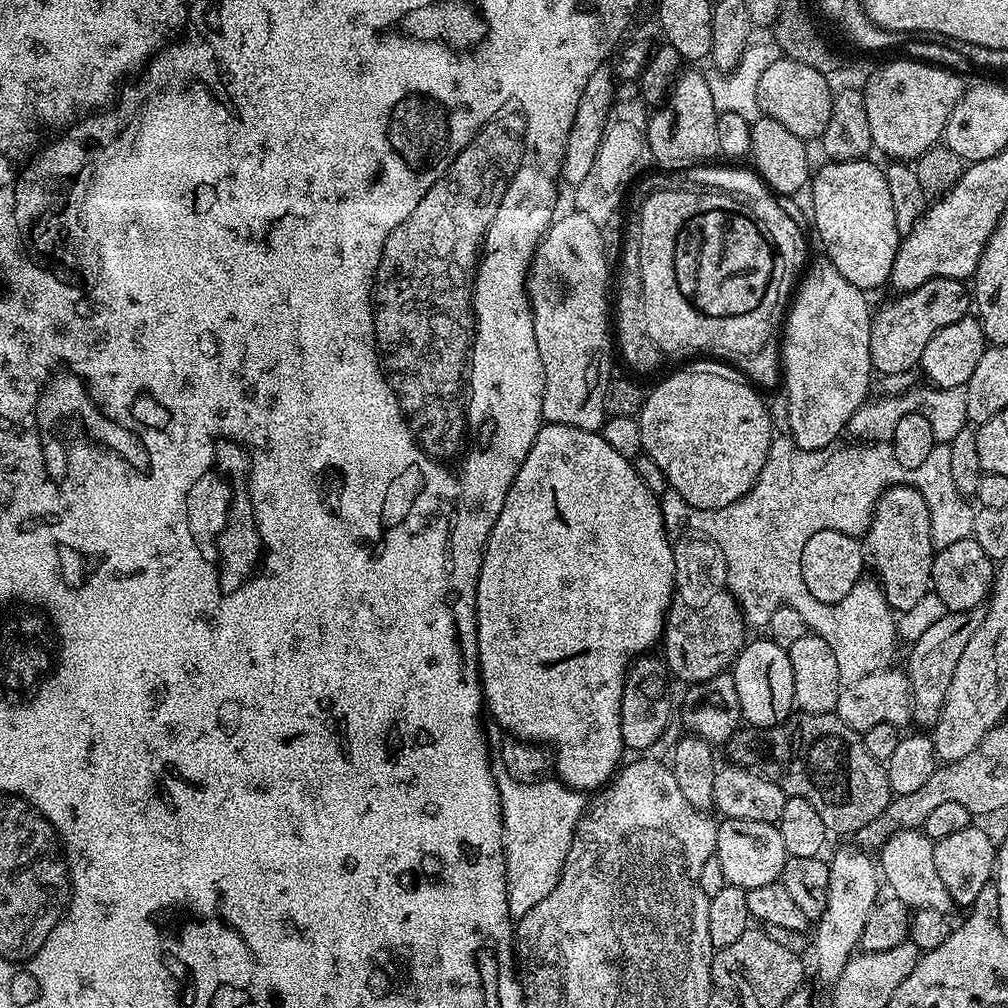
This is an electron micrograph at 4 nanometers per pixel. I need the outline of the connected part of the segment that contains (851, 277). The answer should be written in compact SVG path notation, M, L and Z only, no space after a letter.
M871 159L862 160L834 160L824 162L820 169L815 169L814 175L810 180L810 193L812 192L812 220L816 223L816 236L824 243L826 258L838 270L838 274L842 274L842 278L846 278L846 282L850 282L854 286L865 290L871 288L880 288L883 284L887 285L892 277L892 267L894 266L894 258L900 249L900 241L902 234L898 230L898 226L894 222L894 205L890 202L890 186L886 186L886 178L884 177L884 168L881 165L871 164Z

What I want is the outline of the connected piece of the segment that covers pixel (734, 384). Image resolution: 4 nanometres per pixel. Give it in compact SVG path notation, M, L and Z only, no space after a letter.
M724 362L717 364L720 364L717 368L684 368L666 377L653 392L645 395L638 417L643 455L650 457L658 470L662 470L671 491L678 493L690 506L702 510L725 508L745 496L758 474L762 474L766 454L774 439L765 397L760 397L763 395L751 383L745 382L739 371L731 372Z

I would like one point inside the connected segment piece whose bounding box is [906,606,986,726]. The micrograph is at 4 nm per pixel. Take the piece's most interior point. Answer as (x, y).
(932, 659)

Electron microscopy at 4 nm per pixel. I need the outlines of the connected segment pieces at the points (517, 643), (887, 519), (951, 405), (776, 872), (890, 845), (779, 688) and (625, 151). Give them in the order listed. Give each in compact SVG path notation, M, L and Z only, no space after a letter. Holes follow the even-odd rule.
M545 423L534 438L534 442L530 446L530 454L526 454L526 462L522 462L522 466L518 470L518 474L514 478L514 482L510 486L510 490L506 494L506 502L502 502L502 514L498 514L498 522L494 522L494 530L490 530L490 538L488 545L484 548L484 557L482 558L482 566L478 574L478 586L476 587L476 658L480 669L480 687L482 689L482 700L486 705L486 712L493 716L502 727L505 728L509 737L517 740L531 741L534 744L547 746L554 753L554 772L561 782L567 784L570 788L576 788L579 792L591 793L591 788L597 790L603 789L615 777L618 769L621 767L622 759L620 755L626 752L622 740L622 732L619 730L619 708L622 702L623 686L625 676L628 673L629 664L642 655L651 653L655 644L656 647L661 643L664 634L664 617L668 614L668 609L674 603L675 589L675 564L674 554L672 553L672 543L668 538L668 532L664 528L664 516L660 512L660 502L658 497L649 490L645 482L636 472L636 466L633 461L628 460L622 454L618 454L618 450L614 450L614 446L610 446L610 442L606 442L600 432L587 432L586 430L578 430L574 426L566 426L565 424Z
M895 484L894 487L888 488L878 498L876 508L872 511L872 521L868 523L866 533L872 540L892 540L892 544L900 544L900 576L896 576L896 568L892 568L892 564L888 564L888 568L884 568L884 576L881 580L888 580L888 588L884 591L884 596L888 599L888 605L894 610L904 612L910 610L912 606L918 604L918 600L930 592L932 587L932 558L934 549L932 547L932 527L930 526L930 510L928 503L917 488L910 484ZM904 560L908 560L908 572L912 572L912 560L916 560L916 572L912 572L912 576L916 576L916 584L912 584L912 576L908 576L908 572L904 572Z
M967 385L944 388L923 387L913 386L901 392L887 393L888 396L878 398L874 396L865 400L864 404L851 416L846 429L847 433L851 433L853 435L851 437L861 443L889 443L898 419L908 413L920 413L929 423L937 443L951 443L968 422L968 415L966 414L968 387Z
M724 818L717 823L715 856L722 865L724 883L745 890L754 886L770 886L777 883L789 857L776 824L750 822L738 818Z
M901 828L892 833L891 838L878 850L878 868L883 883L885 880L892 887L891 895L907 904L909 909L929 908L948 914L954 908L953 898L946 886L942 886L942 878L934 866L934 841L925 836L923 831Z
M771 638L763 639L749 639L730 668L734 686L738 686L740 715L753 728L780 724L794 712L794 672L790 670L790 658Z
M640 100L615 103L606 118L606 130L602 130L602 142L598 146L598 158L594 158L594 167L590 174L575 185L575 211L586 214L590 222L602 225L615 212L620 212L634 181L649 171L653 163L648 141L649 109Z

